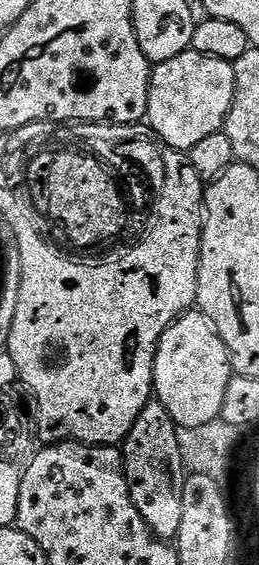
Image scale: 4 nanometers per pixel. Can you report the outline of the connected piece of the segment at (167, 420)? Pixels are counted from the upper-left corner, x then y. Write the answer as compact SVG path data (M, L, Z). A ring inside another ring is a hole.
M153 399L145 405L121 445L132 501L149 529L164 541L176 538L183 521L183 491L187 470L179 447L178 430L170 412L160 401Z

